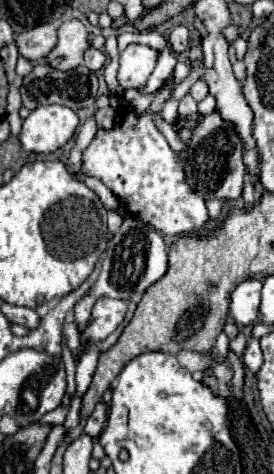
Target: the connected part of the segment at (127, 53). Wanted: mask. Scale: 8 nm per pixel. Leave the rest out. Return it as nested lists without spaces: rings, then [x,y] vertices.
[[[141,44],[127,46],[119,58],[119,76],[117,76],[119,84],[125,90],[143,88],[157,64],[157,58],[159,58],[159,52],[149,46],[141,46]]]

